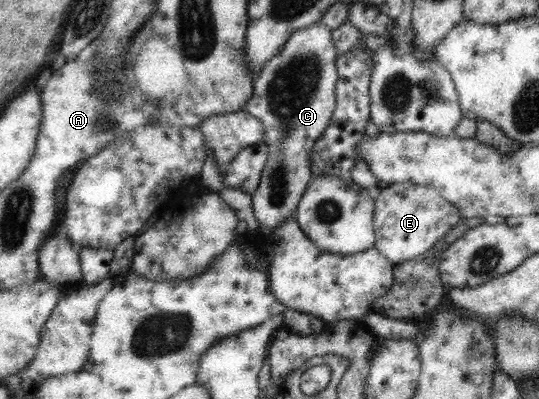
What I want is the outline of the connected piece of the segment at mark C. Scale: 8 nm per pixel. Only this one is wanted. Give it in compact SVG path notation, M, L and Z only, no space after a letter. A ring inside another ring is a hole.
M316 22L296 30L282 46L282 49L279 49L270 61L256 71L253 79L253 90L243 111L259 119L265 129L263 142L267 145L266 161L262 169L260 184L251 195L251 199L254 215L260 225L260 238L266 249L272 232L295 213L304 191L312 181L310 152L317 139L328 127L336 107L335 83L338 79L336 60L336 48L331 36L331 29L321 22Z

